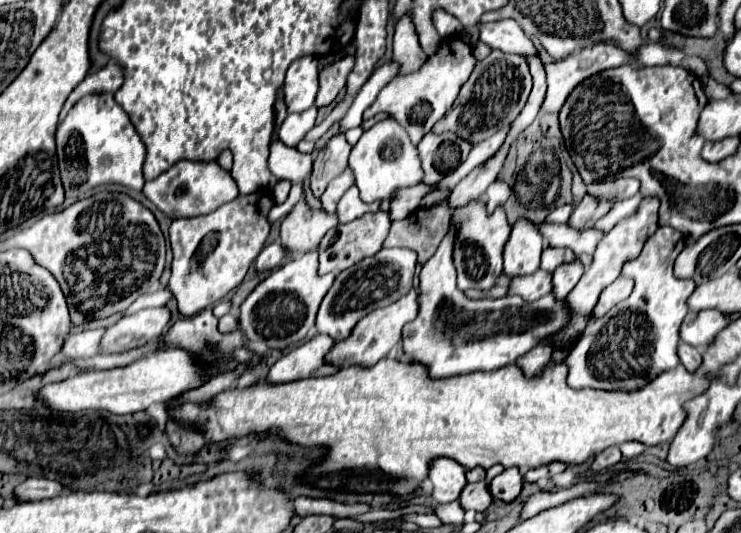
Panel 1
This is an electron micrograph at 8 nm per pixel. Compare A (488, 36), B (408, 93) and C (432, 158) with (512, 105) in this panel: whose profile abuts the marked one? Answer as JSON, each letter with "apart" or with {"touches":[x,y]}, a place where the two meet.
{"A":{"touches":[508,53]},"B":{"touches":[457,95]},"C":{"touches":[454,133]}}

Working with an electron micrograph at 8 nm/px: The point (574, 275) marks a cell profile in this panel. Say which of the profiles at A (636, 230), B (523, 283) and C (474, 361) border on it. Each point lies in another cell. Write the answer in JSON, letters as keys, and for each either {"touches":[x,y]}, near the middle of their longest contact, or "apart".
{"A":{"touches":[576,284]},"B":{"touches":[552,282]},"C":{"touches":[556,296]}}

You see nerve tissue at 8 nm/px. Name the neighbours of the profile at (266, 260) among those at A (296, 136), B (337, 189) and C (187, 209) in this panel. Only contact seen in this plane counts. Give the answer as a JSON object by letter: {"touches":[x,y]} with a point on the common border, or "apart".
{"A":"apart","B":"apart","C":"apart"}

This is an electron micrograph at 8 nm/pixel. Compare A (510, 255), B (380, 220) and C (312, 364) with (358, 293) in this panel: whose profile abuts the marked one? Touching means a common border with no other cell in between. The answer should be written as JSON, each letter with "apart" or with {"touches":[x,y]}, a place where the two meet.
{"A":"apart","B":{"touches":[360,261]},"C":{"touches":[327,335]}}

